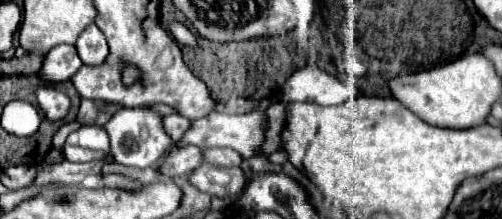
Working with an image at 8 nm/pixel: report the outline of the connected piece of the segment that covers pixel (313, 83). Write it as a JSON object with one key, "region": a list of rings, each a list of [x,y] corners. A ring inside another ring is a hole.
{"region":[[[319,67],[295,71],[281,87],[283,101],[307,101],[317,105],[337,105],[357,95],[355,85],[347,85]]]}

